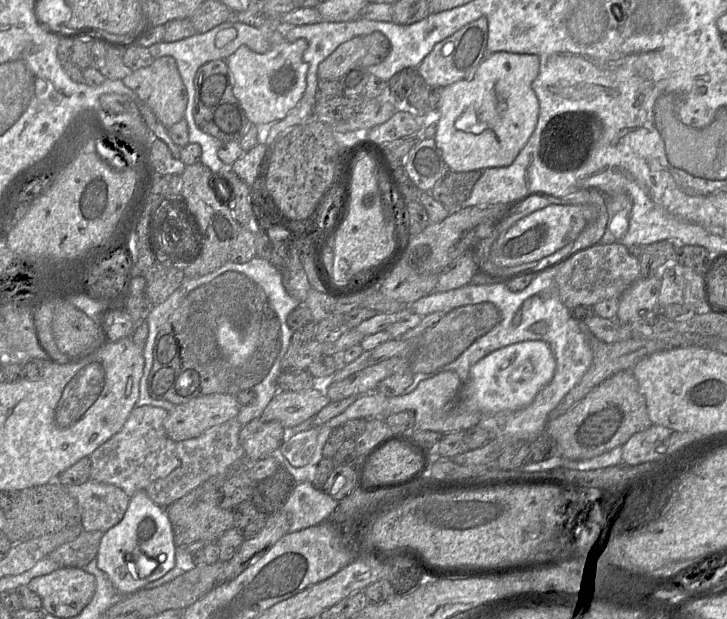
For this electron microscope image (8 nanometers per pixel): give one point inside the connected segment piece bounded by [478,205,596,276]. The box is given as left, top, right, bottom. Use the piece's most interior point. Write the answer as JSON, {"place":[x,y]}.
{"place":[543,232]}

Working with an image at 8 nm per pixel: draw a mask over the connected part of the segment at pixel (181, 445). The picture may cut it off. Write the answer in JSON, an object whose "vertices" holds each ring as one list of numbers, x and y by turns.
{"vertices":[[230,419,221,425,213,426,200,436,176,443,179,465,166,477,152,482,144,490,157,505,167,508,212,478,224,478,232,467,245,459,245,451,240,442,243,425]]}

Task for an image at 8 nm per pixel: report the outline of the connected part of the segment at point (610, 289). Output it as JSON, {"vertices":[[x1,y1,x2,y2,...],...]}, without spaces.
{"vertices":[[620,243,594,245,579,251,554,267,554,286,557,298,568,309,618,298,624,290,639,278,638,258,632,256]]}

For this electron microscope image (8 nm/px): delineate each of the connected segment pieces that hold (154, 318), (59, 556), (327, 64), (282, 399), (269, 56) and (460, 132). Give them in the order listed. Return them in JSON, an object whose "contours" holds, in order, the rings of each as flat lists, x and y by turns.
{"contours":[[[207,276,194,279,186,279,185,277,182,284,164,302,154,306,146,318,148,336,143,348,143,374,149,374,151,371,153,365,153,344,158,334,159,327,167,321,169,316,192,290,210,281,211,279,207,279]],[[82,531,74,540,54,549,48,557,60,567,84,568,96,559,103,533]],[[380,32,360,35,338,46,319,66,319,79,339,79,354,68,368,68,380,63,390,50,389,40]],[[312,387,303,391,278,391,259,417,262,421,278,421,292,430,314,417,330,402,324,389]],[[273,30,271,48,267,52,259,54,242,45,226,59,233,76,233,95,253,125,275,123,283,119,300,101,307,86,308,64,303,60,307,47,305,39,288,41,283,39,282,32]],[[496,52,487,55,473,73,442,89,434,140,447,168,455,172,506,167,513,163,532,135,539,116,539,101,532,89,540,60,536,55]]]}

